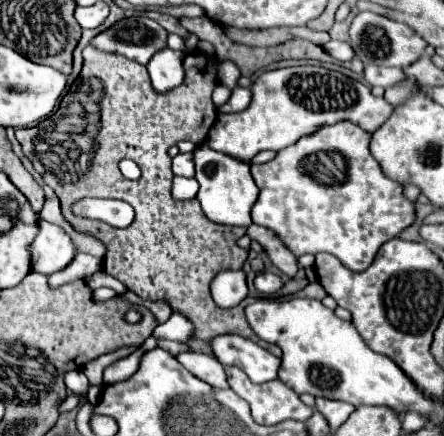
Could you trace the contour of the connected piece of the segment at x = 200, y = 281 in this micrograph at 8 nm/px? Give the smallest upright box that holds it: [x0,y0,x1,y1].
[16,17,334,357]

